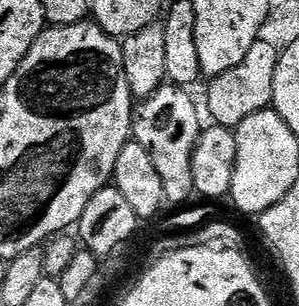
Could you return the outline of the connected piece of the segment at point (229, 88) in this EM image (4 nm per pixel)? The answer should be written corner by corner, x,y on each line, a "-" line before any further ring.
259,39
253,44
251,51
247,51
239,67
231,67
231,71
223,71
223,75
208,82
209,94
205,101
209,104
210,115
213,116
212,124
236,130
237,125
247,119
247,115
255,115
272,106
278,56
279,51
275,46

